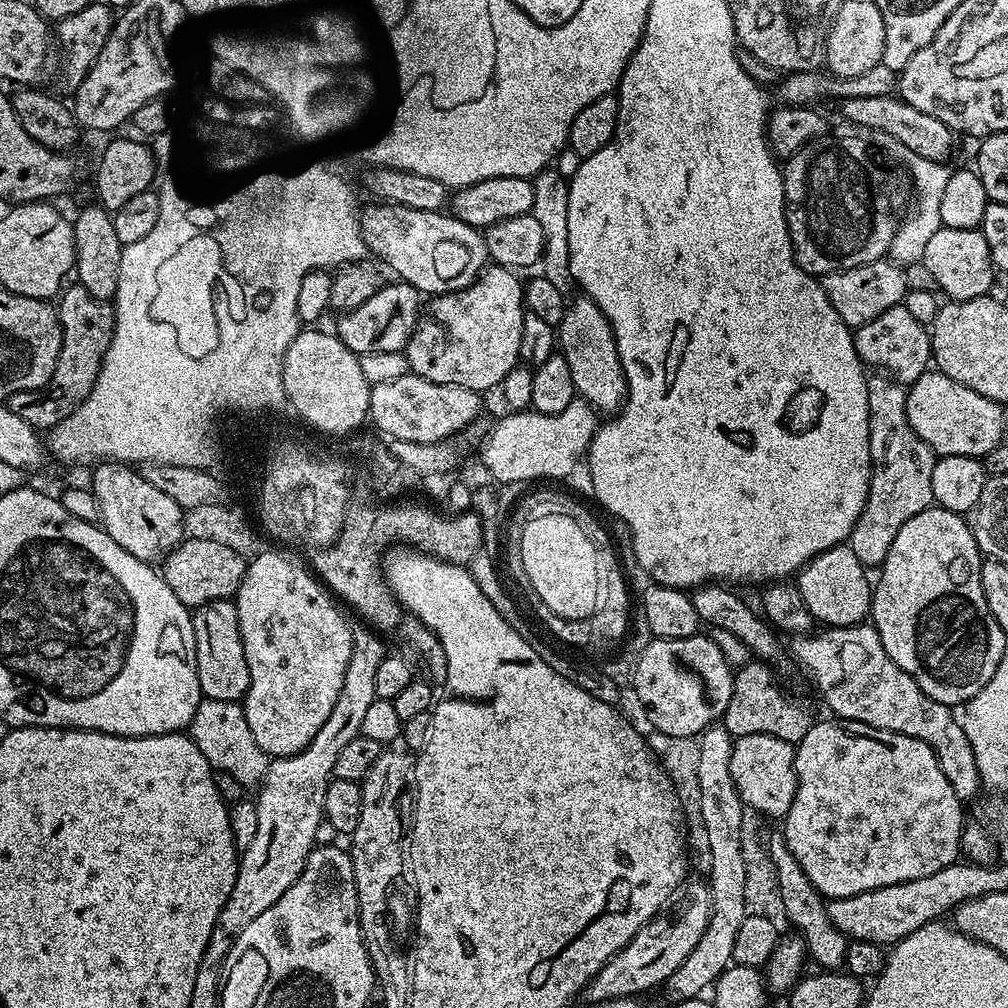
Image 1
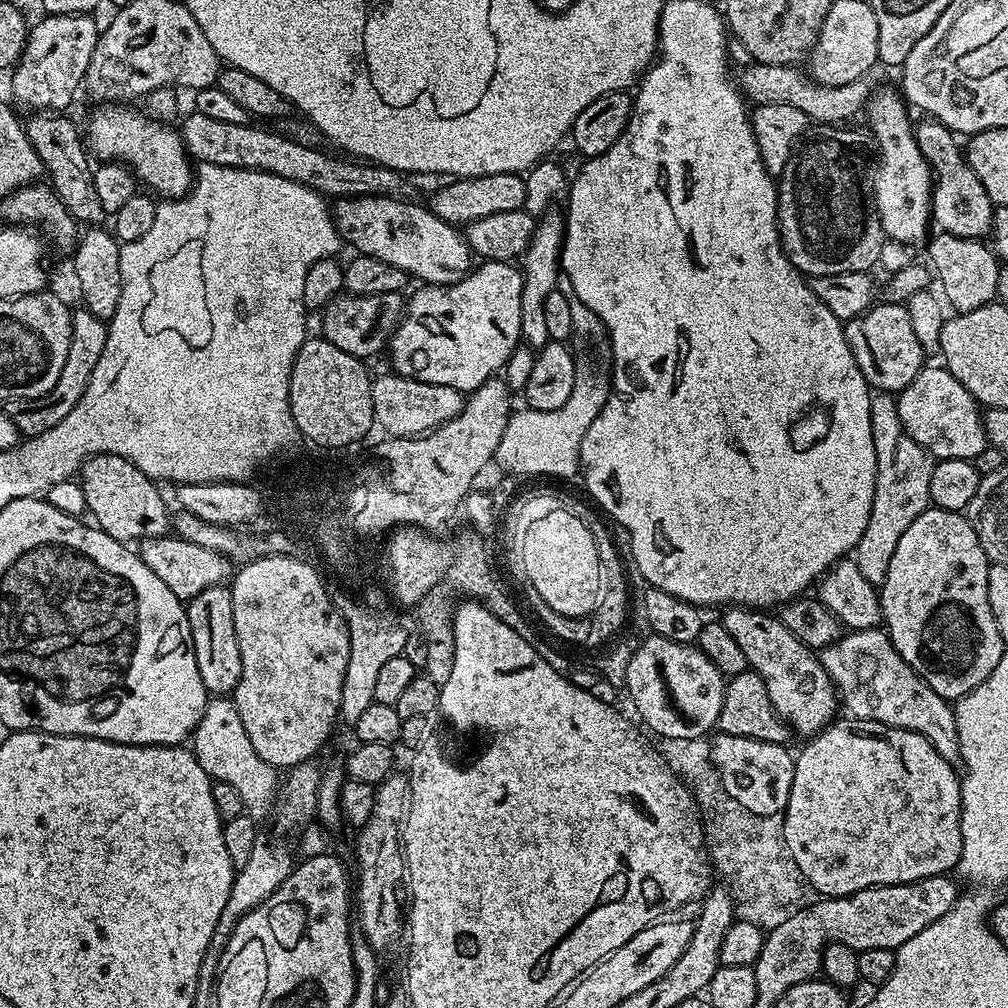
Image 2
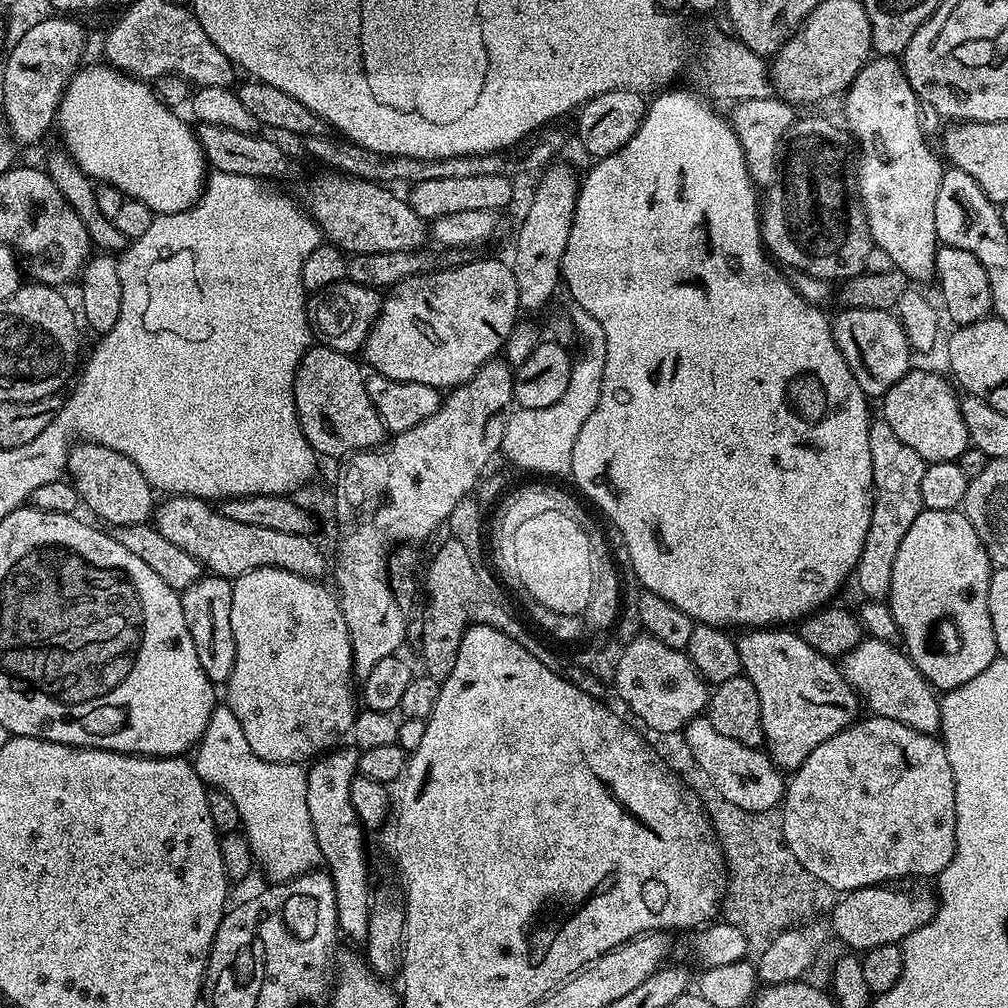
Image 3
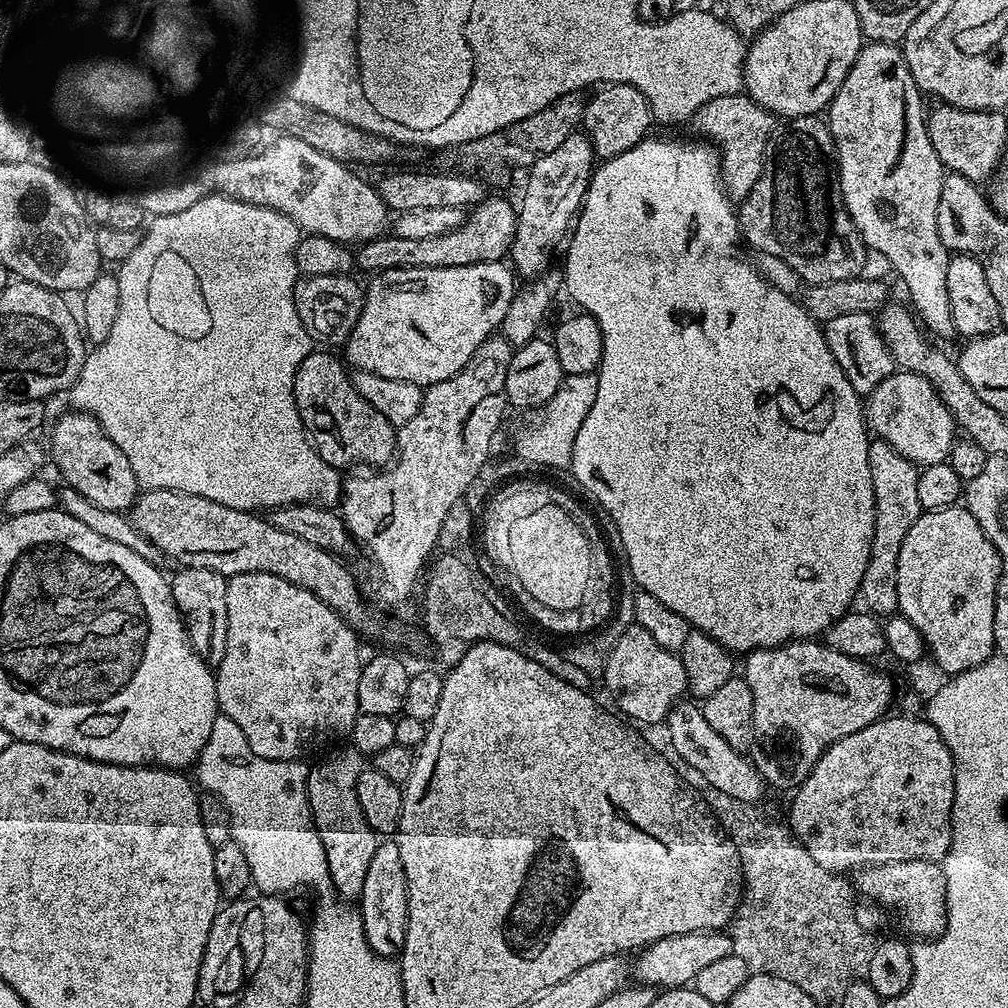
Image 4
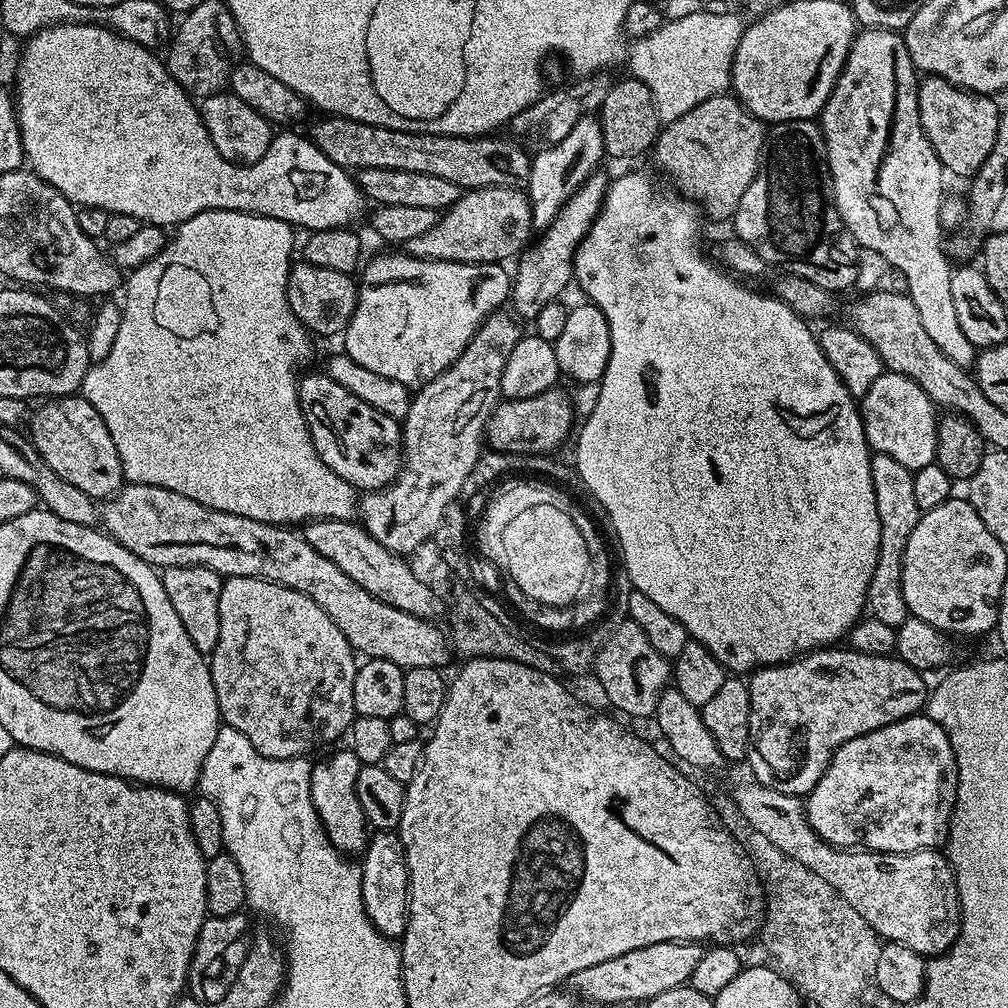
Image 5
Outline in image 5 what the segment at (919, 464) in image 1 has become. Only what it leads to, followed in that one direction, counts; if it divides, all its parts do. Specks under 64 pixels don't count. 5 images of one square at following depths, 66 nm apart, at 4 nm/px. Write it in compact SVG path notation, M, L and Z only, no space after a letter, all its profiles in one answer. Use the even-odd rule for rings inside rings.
M875 453L870 462L870 478L874 482L874 502L878 502L878 522L880 541L878 542L878 562L874 566L874 578L868 587L868 616L886 622L886 626L898 629L906 622L909 610L906 598L902 598L902 558L914 526L918 526L922 515L918 501L914 499L914 478L912 471L902 462L890 458L890 454Z

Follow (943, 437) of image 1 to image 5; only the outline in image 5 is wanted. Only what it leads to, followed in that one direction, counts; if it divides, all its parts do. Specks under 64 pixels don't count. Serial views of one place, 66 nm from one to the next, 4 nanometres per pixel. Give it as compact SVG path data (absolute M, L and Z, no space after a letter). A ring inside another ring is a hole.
M885 370L878 378L874 378L874 384L866 390L866 394L859 397L858 407L860 421L866 434L866 442L873 453L890 454L890 458L902 462L902 466L906 466L912 472L922 470L922 466L936 463L938 408L926 394L926 390L922 390L922 386L918 386L918 382L897 372Z

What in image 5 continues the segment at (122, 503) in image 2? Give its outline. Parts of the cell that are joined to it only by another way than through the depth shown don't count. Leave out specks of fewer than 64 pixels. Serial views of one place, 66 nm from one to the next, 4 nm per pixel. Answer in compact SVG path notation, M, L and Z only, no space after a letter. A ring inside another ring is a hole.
M80 394L52 398L41 404L44 405L32 420L30 439L46 466L50 466L58 478L70 482L70 486L78 486L82 494L93 498L116 495L126 481L118 446L114 446L114 438L110 438L110 430L106 430L102 414L98 414L92 403Z

